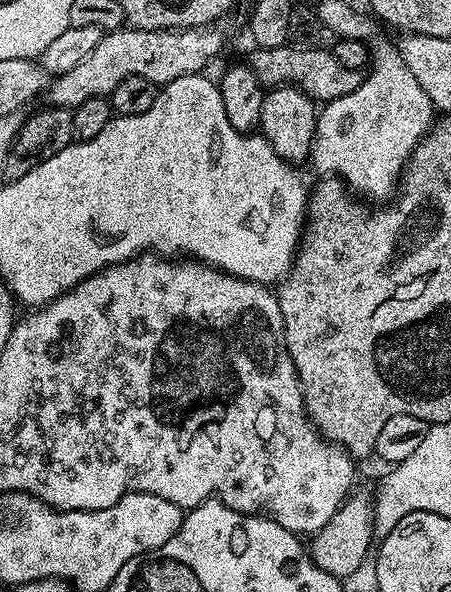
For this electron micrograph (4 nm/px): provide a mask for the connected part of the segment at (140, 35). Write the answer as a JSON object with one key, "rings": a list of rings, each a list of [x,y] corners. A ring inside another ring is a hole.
{"rings":[[[122,27],[106,32],[101,38],[99,47],[63,75],[50,80],[47,85],[48,104],[59,109],[77,108],[79,103],[96,97],[108,98],[131,75],[151,79],[158,87],[164,87],[183,75],[200,74],[201,69],[225,45],[225,37],[217,27],[200,29],[134,29]]]}

